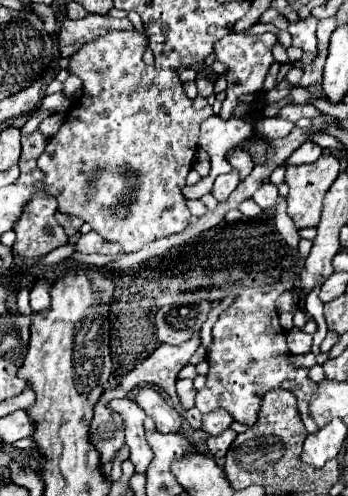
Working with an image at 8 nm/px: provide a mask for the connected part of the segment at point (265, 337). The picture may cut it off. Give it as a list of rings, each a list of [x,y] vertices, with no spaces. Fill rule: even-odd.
[[[282,282],[244,286],[240,288],[236,300],[218,316],[212,328],[214,342],[208,350],[208,382],[196,394],[196,408],[202,414],[224,408],[234,416],[236,422],[254,426],[264,394],[272,388],[286,388],[298,398],[298,408],[308,434],[316,434],[320,430],[310,416],[310,398],[314,396],[318,384],[310,380],[308,368],[296,368],[290,362],[292,354],[286,346],[286,332],[278,322],[276,300],[284,292],[286,286]]]

